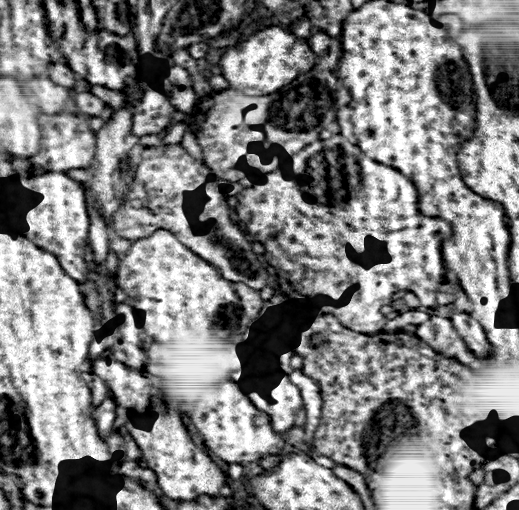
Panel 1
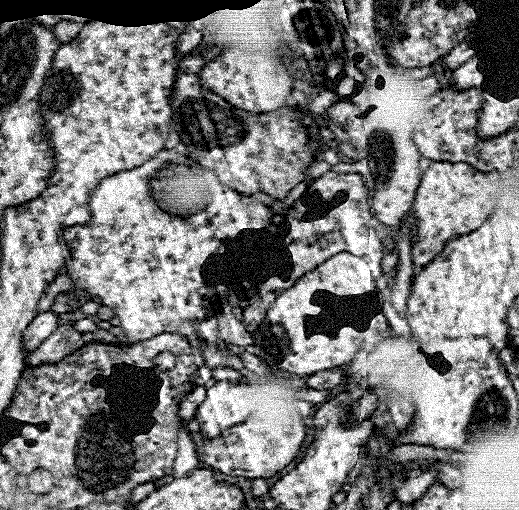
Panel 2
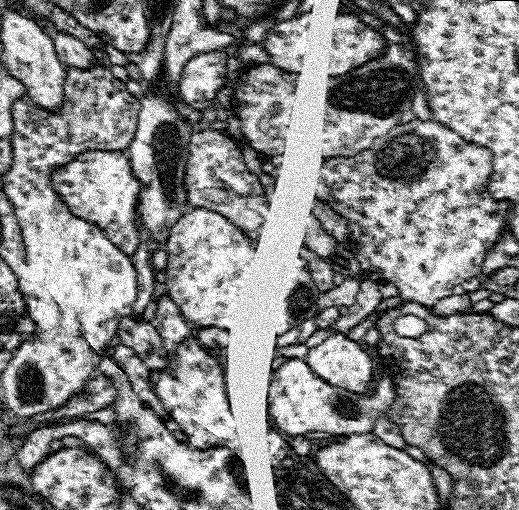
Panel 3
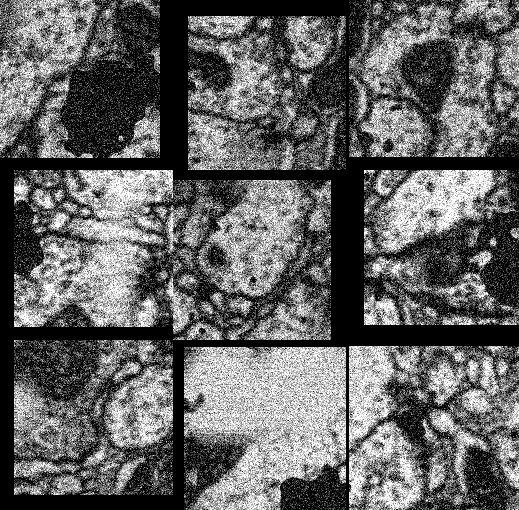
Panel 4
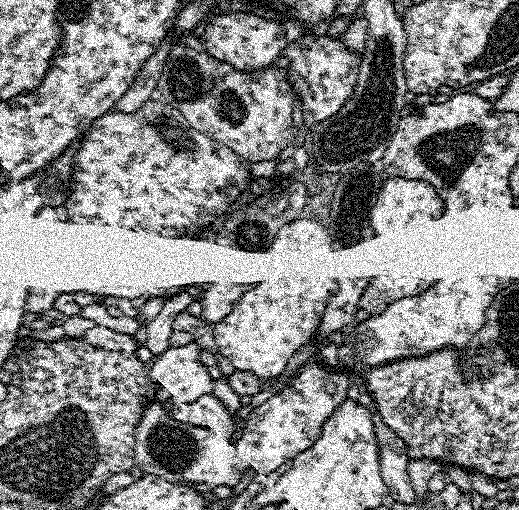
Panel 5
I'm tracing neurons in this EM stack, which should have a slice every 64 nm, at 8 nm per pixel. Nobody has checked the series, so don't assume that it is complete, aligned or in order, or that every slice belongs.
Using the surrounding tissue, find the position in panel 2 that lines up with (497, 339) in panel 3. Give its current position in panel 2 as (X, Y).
(77, 368)

